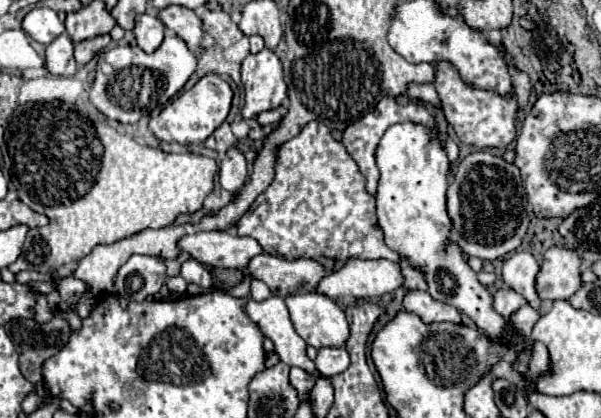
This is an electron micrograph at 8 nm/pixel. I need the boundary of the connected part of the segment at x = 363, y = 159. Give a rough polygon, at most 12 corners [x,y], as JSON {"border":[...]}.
{"border":[[382,97],[374,111],[346,127],[348,155],[376,195],[374,151],[390,125],[406,121],[436,131],[446,147],[448,135],[422,103]]}

